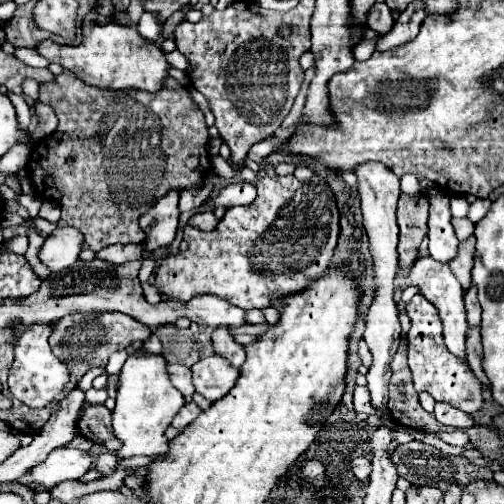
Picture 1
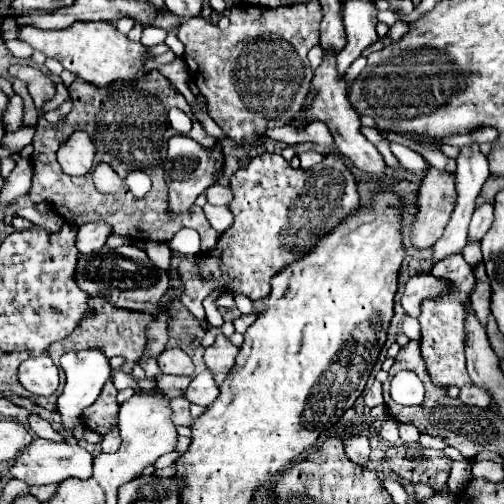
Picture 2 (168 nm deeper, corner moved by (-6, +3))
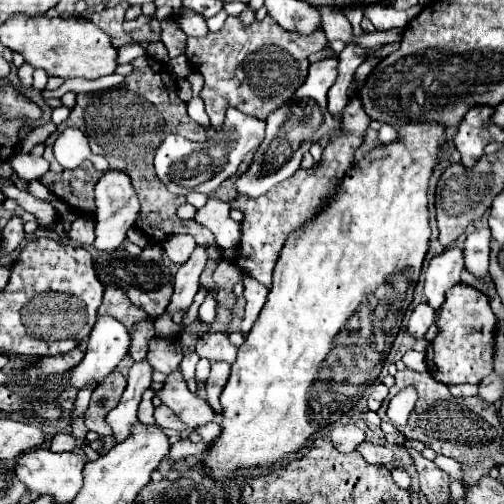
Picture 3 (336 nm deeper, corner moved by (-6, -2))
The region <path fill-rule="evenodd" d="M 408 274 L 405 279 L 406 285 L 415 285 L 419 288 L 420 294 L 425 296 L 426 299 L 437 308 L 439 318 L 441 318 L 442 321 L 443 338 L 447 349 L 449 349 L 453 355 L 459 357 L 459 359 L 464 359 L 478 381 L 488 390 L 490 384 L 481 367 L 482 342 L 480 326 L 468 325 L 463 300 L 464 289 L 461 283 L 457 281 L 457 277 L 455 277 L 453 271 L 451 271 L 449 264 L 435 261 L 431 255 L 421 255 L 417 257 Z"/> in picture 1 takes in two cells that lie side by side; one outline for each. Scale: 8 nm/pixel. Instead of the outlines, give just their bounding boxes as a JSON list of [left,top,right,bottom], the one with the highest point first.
[[405,255,469,359],[464,326,490,390]]

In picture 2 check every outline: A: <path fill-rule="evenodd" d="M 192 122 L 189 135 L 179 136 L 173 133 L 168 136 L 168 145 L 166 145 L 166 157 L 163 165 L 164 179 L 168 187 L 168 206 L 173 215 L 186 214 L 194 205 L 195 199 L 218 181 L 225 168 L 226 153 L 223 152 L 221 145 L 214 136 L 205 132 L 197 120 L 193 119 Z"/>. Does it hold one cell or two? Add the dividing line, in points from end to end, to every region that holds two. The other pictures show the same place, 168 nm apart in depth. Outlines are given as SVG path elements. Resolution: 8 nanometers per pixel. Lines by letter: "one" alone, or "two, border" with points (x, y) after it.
A: two, border (189, 134), (205, 146), (217, 143)

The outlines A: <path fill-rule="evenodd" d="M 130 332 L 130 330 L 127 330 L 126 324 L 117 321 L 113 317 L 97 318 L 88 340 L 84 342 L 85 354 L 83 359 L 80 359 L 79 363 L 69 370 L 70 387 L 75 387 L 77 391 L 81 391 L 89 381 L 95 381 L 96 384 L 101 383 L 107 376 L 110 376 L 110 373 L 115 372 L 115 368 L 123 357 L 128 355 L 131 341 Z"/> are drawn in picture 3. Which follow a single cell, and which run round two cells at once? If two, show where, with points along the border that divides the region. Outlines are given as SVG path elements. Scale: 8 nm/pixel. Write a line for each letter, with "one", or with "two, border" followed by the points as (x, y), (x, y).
A: one

